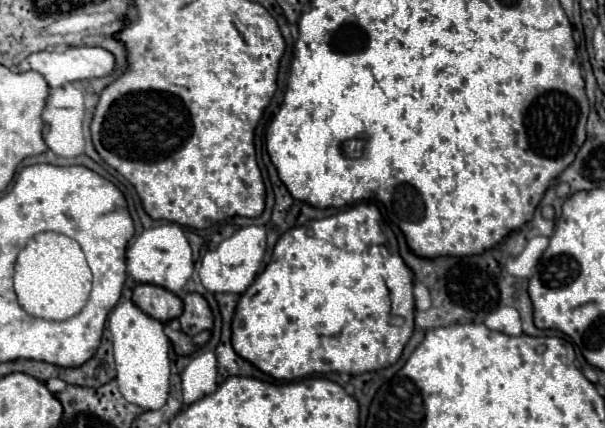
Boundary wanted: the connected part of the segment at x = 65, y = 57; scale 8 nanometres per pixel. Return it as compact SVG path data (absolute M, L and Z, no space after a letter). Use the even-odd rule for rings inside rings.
M70 45L70 47L62 47L60 51L52 49L52 51L32 53L18 65L18 71L38 71L40 75L44 75L48 85L54 89L54 87L62 87L74 81L106 77L114 71L114 65L116 65L116 57L104 47L72 47Z

